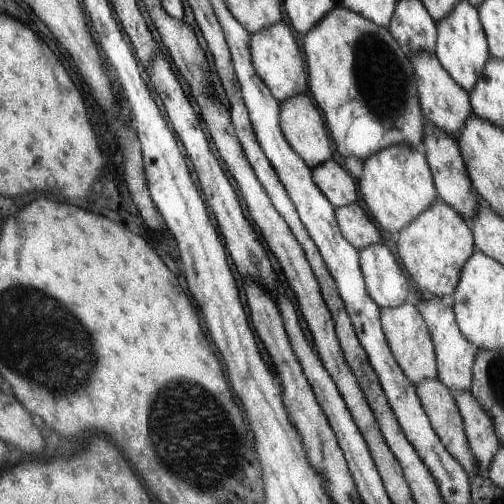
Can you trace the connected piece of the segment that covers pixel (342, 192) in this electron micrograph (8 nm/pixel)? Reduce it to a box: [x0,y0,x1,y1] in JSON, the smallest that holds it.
[311,159,358,208]

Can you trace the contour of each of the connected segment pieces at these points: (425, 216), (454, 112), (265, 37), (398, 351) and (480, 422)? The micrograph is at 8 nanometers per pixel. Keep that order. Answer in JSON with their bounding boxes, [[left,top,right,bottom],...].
[[398,198,474,296],[412,51,474,136],[250,21,310,105],[382,301,438,384],[455,391,502,476]]

